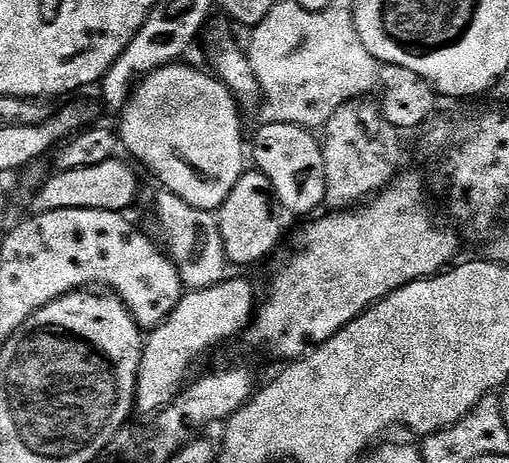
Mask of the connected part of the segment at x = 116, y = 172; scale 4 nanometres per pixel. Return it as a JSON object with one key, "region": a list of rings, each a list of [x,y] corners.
{"region":[[[111,159],[104,163],[96,163],[96,167],[76,167],[76,171],[63,169],[54,171],[54,174],[35,191],[33,212],[47,213],[73,209],[113,213],[126,211],[134,201],[134,184],[138,181],[139,170],[129,160],[126,160],[127,162],[118,160]]]}

